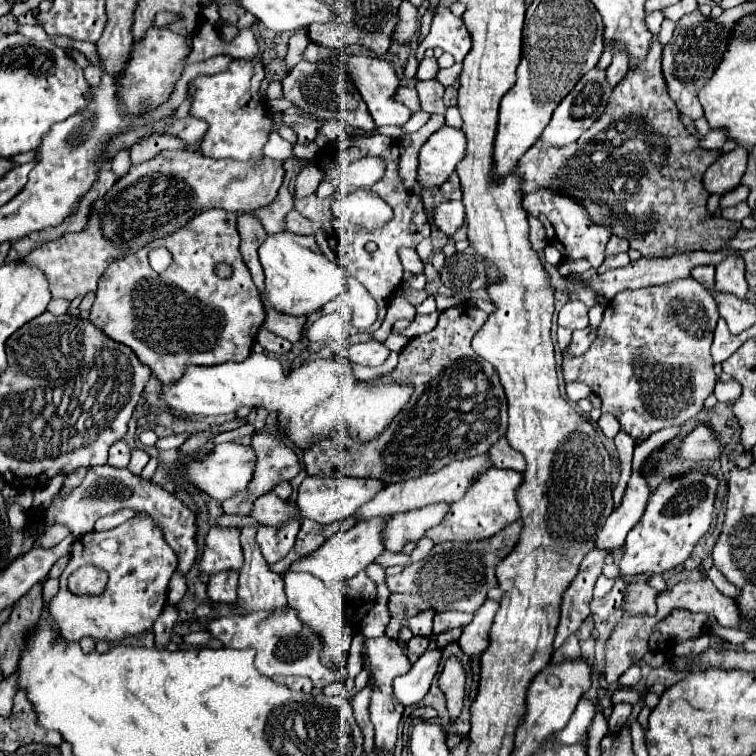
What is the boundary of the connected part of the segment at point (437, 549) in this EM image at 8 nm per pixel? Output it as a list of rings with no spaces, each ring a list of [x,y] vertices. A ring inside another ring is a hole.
[[[517,519],[513,525],[497,533],[487,541],[473,541],[473,543],[439,543],[431,549],[431,553],[417,563],[407,565],[399,575],[387,577],[387,585],[393,593],[409,593],[419,595],[431,603],[435,611],[467,611],[475,613],[483,603],[485,595],[491,587],[497,585],[495,567],[503,557],[515,549],[519,541],[519,533],[523,529],[523,521]]]

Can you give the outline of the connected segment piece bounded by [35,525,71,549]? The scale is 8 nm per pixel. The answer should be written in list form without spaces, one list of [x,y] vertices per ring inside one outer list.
[[[51,525],[51,527],[47,527],[47,529],[43,531],[43,535],[35,541],[35,545],[37,545],[37,547],[43,547],[43,549],[55,547],[55,545],[57,545],[59,541],[63,541],[69,533],[71,533],[71,531],[69,531],[67,527],[63,527],[63,525]]]

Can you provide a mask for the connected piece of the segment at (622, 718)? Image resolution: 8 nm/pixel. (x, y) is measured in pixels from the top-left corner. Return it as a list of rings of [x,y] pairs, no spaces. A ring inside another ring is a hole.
[[[619,703],[619,705],[615,705],[613,707],[613,713],[611,713],[611,717],[609,717],[609,731],[611,733],[615,733],[615,731],[619,731],[621,729],[621,725],[627,721],[627,717],[631,715],[631,705],[629,703]]]

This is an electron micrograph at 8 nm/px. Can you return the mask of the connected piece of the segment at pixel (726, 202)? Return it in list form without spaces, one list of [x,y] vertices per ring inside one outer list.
[[[739,185],[733,191],[725,194],[720,201],[720,208],[727,208],[731,206],[735,206],[743,201],[746,201],[748,195],[750,193],[750,189],[745,185]]]

